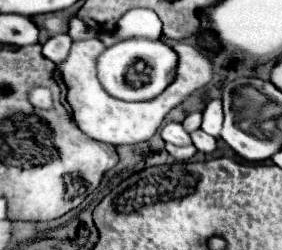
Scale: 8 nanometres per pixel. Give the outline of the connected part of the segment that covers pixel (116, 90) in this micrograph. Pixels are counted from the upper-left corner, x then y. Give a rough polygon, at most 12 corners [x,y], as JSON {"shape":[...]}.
{"shape":[[122,40],[98,58],[98,80],[126,102],[172,82],[176,54],[160,40]]}

